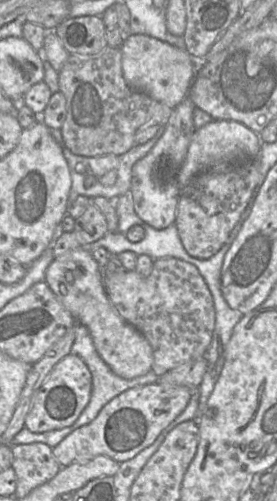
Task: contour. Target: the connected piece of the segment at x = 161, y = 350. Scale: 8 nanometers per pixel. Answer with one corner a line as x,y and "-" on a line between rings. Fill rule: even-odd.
173,257
153,260
153,268
148,276
142,276
136,270
126,270
121,273
106,271
103,274
103,284
109,300
119,315
137,328
149,341
153,350
151,371
160,376
203,356
212,340
215,308
212,294
193,264

